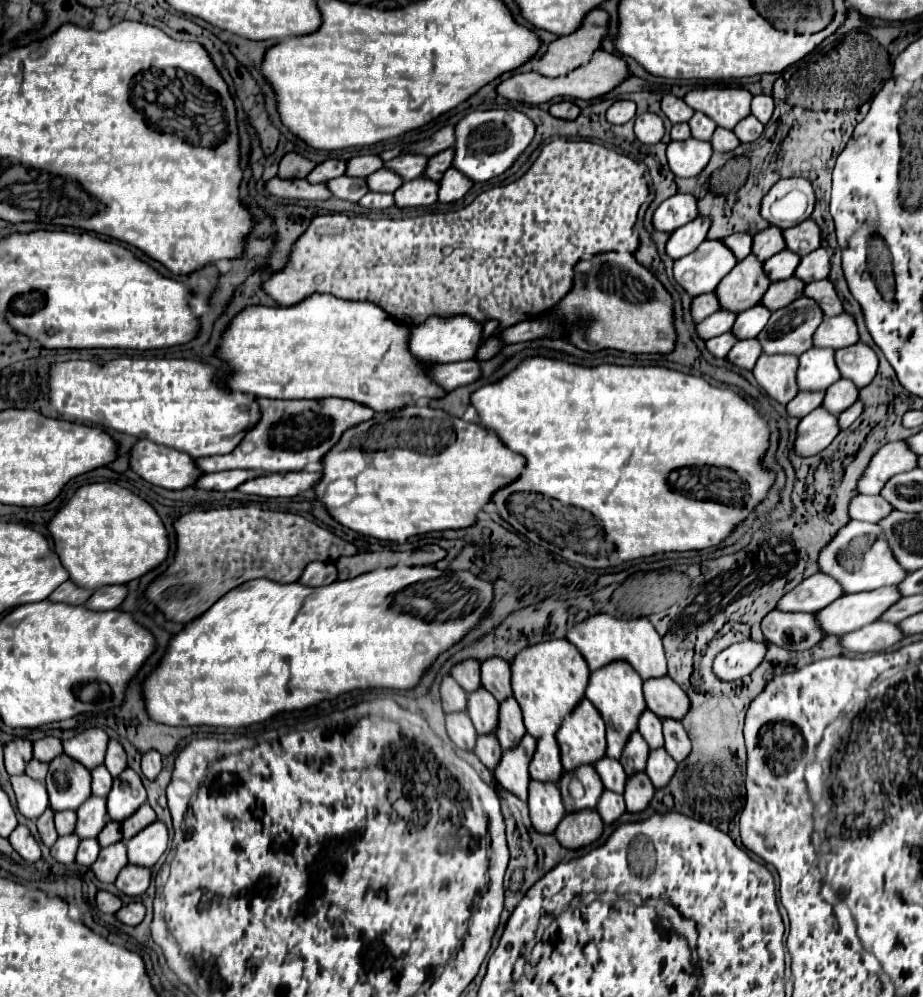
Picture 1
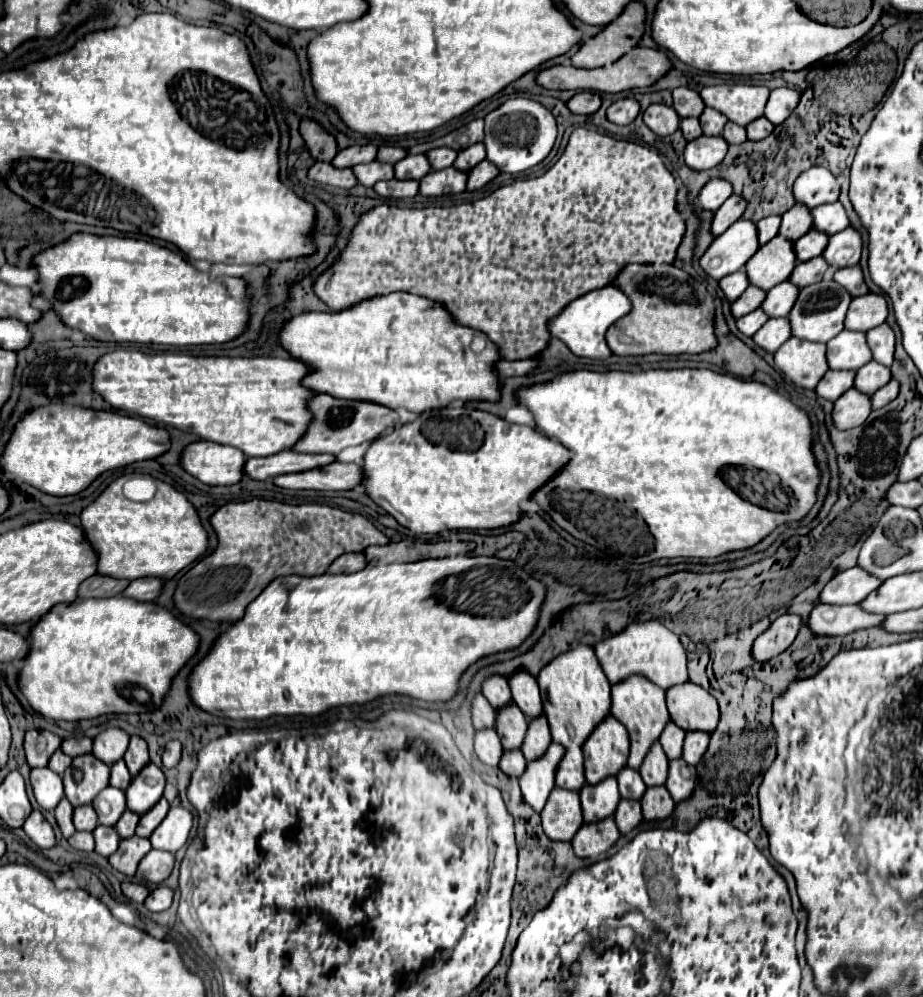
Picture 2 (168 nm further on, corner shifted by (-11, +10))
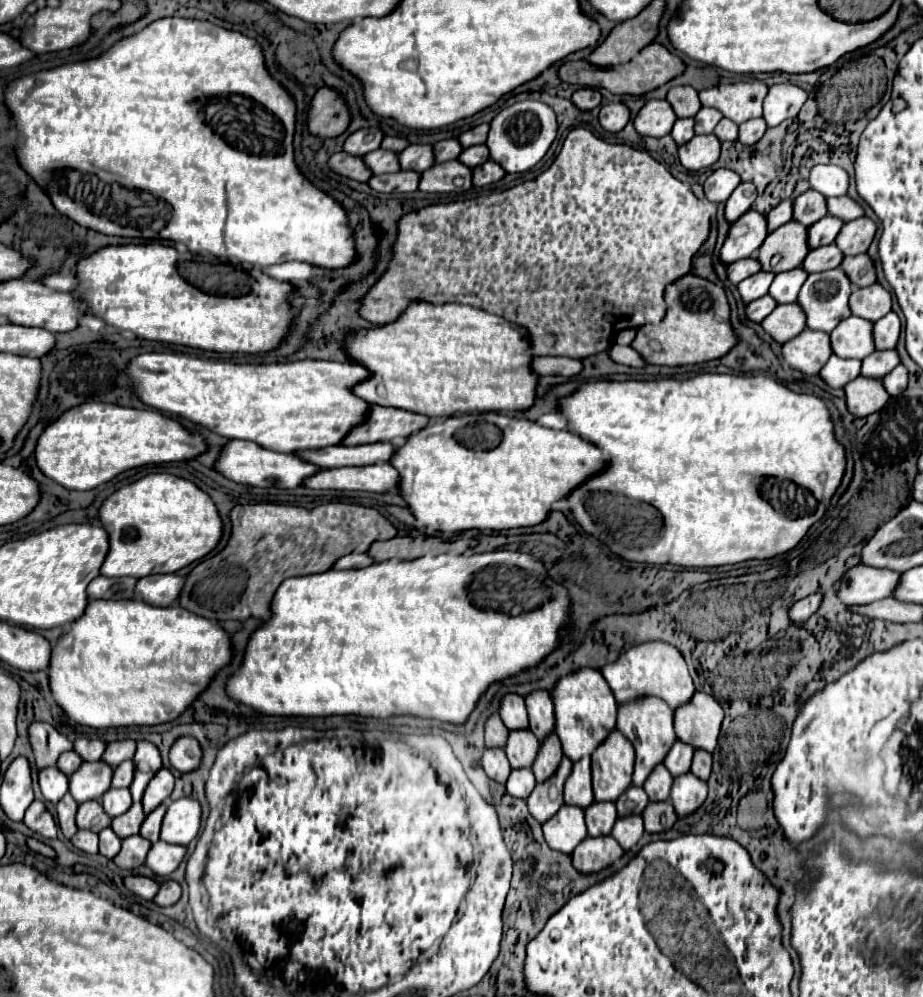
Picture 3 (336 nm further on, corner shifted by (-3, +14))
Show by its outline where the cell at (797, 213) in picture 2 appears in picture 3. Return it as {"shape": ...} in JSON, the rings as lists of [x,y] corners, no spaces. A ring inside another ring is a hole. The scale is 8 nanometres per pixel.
{"shape":[[[809,189],[797,199],[793,199],[793,221],[799,221],[805,227],[809,227],[825,215],[827,215],[827,205],[821,193],[815,193]]]}

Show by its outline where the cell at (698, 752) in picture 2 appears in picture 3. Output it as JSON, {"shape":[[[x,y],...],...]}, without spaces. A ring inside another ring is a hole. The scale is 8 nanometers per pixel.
{"shape":[[[695,749],[693,753],[693,761],[691,761],[691,773],[699,775],[703,781],[707,781],[709,773],[711,773],[711,755],[703,749]]]}

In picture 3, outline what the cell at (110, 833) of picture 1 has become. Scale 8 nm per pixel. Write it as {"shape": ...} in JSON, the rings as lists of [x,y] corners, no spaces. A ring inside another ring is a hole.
{"shape":[[[133,801],[131,809],[127,813],[123,813],[123,815],[119,815],[111,821],[111,829],[121,839],[131,837],[131,835],[139,833],[139,825],[143,823],[143,817],[145,817],[145,813],[143,813],[143,807],[141,807],[141,801]]]}

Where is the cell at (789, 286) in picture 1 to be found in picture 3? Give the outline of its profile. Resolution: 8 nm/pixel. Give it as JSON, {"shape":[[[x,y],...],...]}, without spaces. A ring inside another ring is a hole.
{"shape":[[[827,245],[815,251],[809,251],[801,267],[807,273],[819,273],[819,271],[829,271],[829,269],[839,267],[841,261],[843,261],[843,253],[835,245]]]}

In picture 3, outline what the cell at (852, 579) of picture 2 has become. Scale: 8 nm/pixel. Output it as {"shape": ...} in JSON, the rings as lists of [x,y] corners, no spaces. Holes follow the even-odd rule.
{"shape":[[[859,563],[849,567],[841,581],[835,585],[837,599],[843,601],[845,605],[865,605],[889,597],[897,581],[899,573],[895,571],[875,569]]]}

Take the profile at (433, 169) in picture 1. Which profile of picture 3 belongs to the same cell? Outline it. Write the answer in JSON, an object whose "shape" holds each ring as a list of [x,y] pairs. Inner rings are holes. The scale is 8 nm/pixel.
{"shape":[[[471,145],[471,147],[467,147],[467,149],[463,149],[463,153],[457,157],[463,165],[467,165],[467,167],[477,167],[477,165],[481,165],[483,161],[487,161],[489,159],[489,153],[487,153],[487,147],[485,145]]]}

